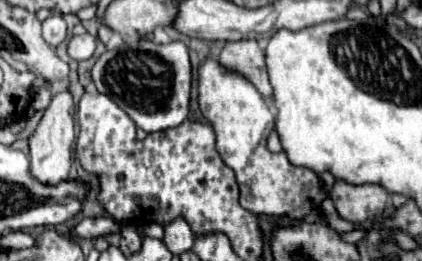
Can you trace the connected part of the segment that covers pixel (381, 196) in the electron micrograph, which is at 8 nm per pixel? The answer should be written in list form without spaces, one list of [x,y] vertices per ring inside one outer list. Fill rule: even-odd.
[[[336,181],[330,197],[338,215],[352,223],[364,223],[380,217],[386,209],[388,191],[380,185],[350,185],[344,181]]]

